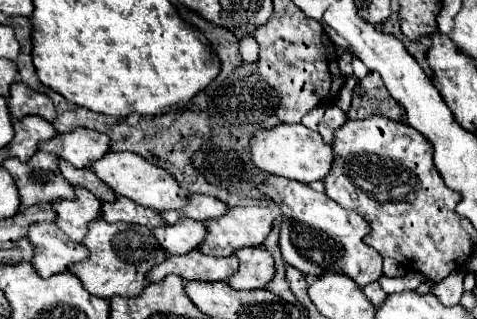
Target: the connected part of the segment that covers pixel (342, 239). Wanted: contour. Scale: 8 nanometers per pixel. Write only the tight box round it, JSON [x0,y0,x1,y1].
[258,175,382,287]

